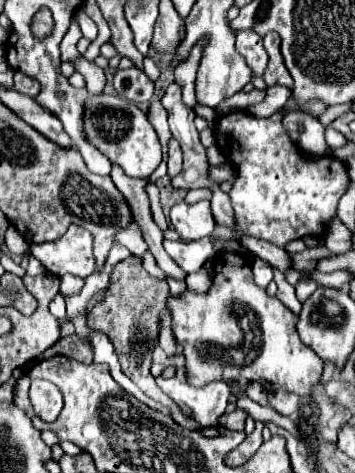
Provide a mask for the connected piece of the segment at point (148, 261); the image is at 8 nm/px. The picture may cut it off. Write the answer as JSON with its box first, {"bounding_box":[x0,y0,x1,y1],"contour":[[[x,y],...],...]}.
{"bounding_box":[142,251,167,281],"contour":[[[147,251],[144,256],[142,257],[142,264],[144,269],[154,277],[158,278],[159,280],[165,281],[167,274],[162,271],[156,264],[156,261],[150,251]]]}

